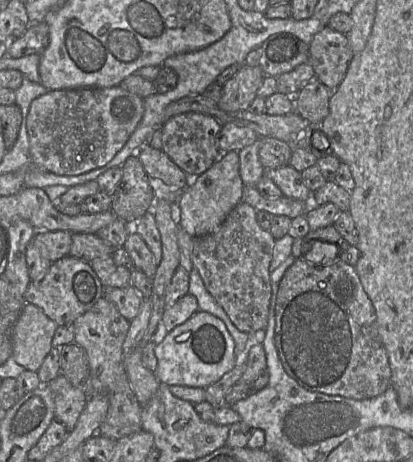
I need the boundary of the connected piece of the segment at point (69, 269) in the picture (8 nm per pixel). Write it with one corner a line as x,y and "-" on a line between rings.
65,256
52,263
48,273
38,282
31,282
24,293
27,303
41,308
58,326
72,323
104,295
104,286
89,262

